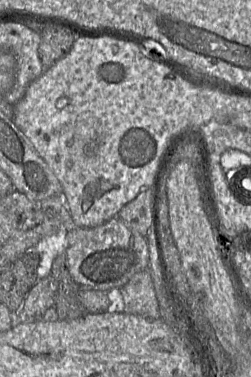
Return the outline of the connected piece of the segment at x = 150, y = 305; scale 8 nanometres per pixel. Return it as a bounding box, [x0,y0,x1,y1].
[120,268,160,319]

